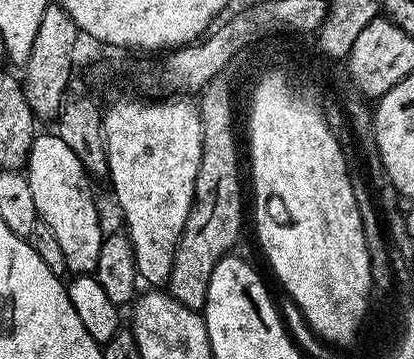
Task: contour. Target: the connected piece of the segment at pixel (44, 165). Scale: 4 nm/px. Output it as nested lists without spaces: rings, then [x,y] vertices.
[[[40,132],[29,151],[25,176],[30,194],[33,195],[38,220],[44,221],[57,238],[57,244],[65,255],[67,273],[94,274],[97,255],[101,255],[105,228],[99,222],[99,209],[95,206],[95,193],[91,190],[92,178],[81,159],[54,132]]]

